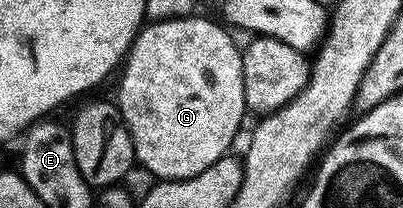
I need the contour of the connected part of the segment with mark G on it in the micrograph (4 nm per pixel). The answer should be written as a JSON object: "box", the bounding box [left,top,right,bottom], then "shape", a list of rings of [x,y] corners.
{"box":[117,16,247,181],"shape":[[[197,16],[170,17],[144,24],[121,65],[123,78],[119,81],[117,108],[131,132],[136,162],[140,166],[143,164],[155,179],[180,181],[182,177],[205,171],[205,167],[228,156],[230,149],[227,148],[234,143],[247,109],[240,46],[235,46],[234,39],[218,20]]]}

